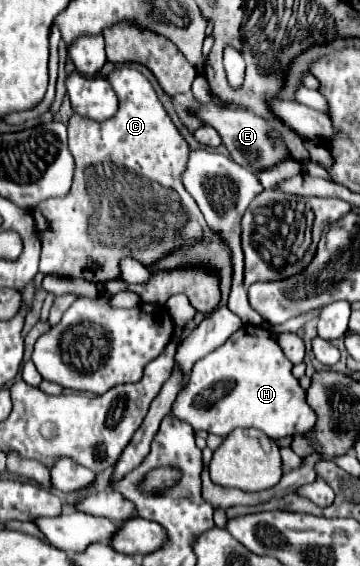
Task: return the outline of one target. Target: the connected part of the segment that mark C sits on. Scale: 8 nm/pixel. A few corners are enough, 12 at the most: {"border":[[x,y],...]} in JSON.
{"border":[[132,67],[70,119],[68,195],[34,209],[40,273],[118,279],[208,233],[190,149]]}

